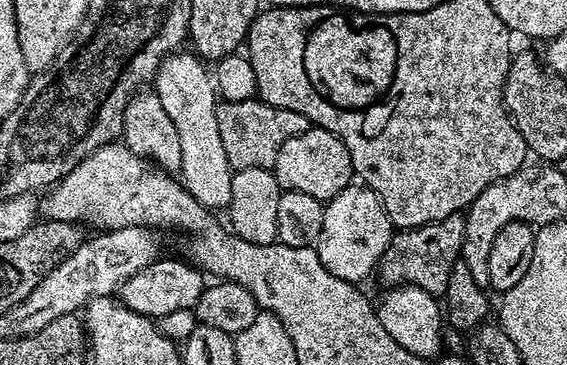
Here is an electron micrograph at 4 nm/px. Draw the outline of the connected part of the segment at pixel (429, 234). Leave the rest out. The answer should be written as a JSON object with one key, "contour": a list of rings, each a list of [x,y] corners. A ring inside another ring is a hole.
{"contour":[[[460,213],[421,227],[397,230],[386,253],[382,253],[378,275],[381,275],[388,285],[411,285],[426,289],[426,293],[431,295],[443,296],[446,285],[450,285],[450,273],[454,265],[461,262],[465,237],[464,215]]]}

